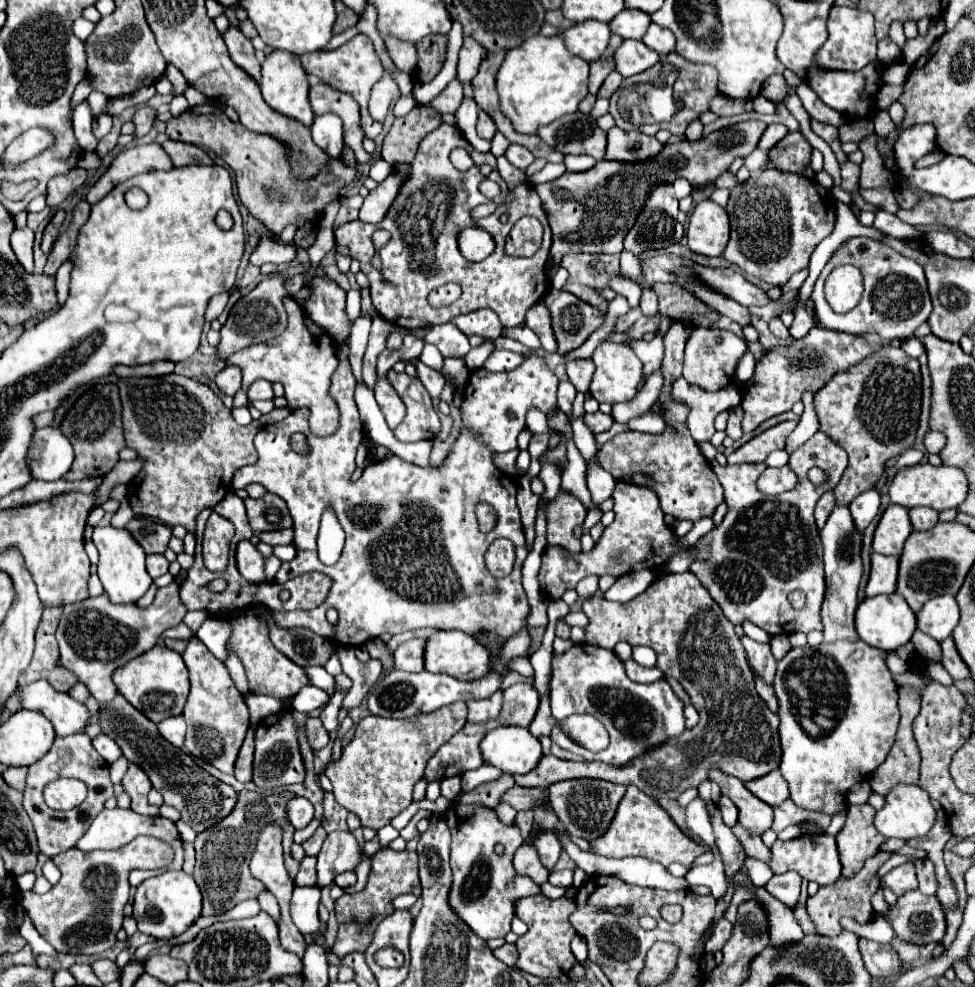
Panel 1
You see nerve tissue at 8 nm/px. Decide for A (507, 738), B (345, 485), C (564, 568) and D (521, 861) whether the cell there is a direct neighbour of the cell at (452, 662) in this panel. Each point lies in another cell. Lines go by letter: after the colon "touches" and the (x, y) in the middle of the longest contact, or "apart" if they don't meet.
A: apart
B: touches (455, 630)
C: apart
D: apart

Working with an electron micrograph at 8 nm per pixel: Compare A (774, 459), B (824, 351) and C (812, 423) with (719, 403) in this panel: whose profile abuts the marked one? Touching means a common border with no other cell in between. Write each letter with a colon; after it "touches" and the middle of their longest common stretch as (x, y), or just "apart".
A: apart
B: touches (741, 396)
C: apart

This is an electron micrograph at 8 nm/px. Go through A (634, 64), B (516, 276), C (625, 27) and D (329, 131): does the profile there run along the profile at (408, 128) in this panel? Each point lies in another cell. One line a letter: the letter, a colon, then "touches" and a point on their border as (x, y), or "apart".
A: apart
B: touches (420, 141)
C: apart
D: apart

